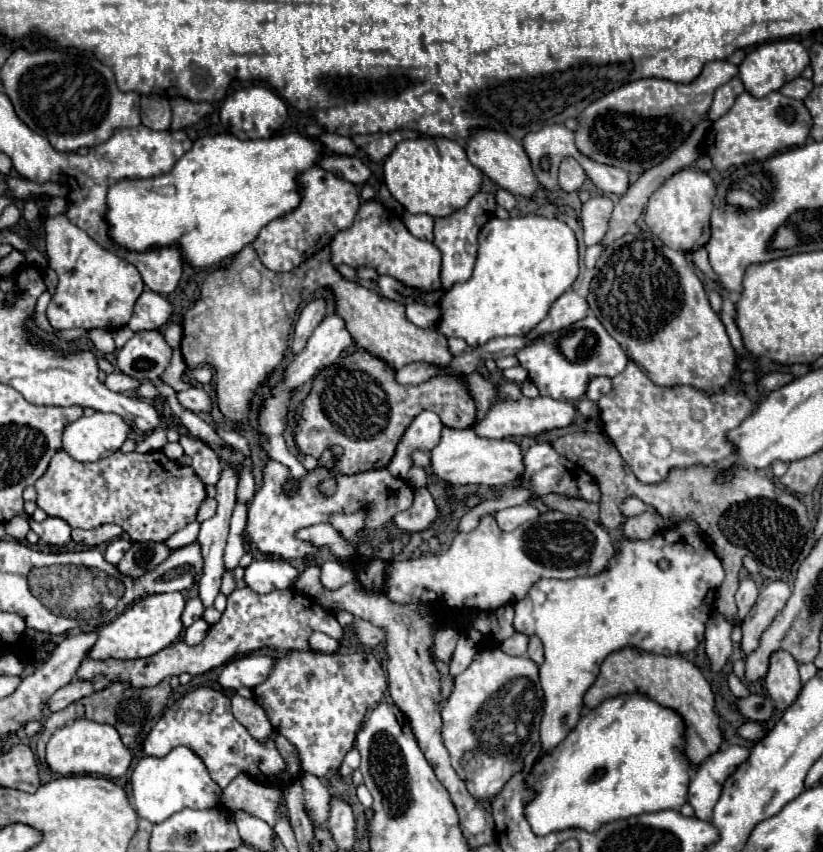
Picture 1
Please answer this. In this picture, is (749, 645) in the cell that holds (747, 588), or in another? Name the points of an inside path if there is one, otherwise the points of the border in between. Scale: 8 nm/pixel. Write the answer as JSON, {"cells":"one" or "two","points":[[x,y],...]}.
{"cells":"two","points":[[741,621],[744,621],[744,618],[746,618],[748,612],[750,612],[750,610],[754,607],[754,604],[757,602],[760,586]]}

